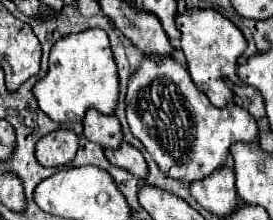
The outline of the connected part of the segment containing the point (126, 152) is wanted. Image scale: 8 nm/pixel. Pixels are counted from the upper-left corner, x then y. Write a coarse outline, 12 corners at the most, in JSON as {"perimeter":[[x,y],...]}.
{"perimeter":[[129,143],[105,149],[113,165],[145,179],[147,163]]}

